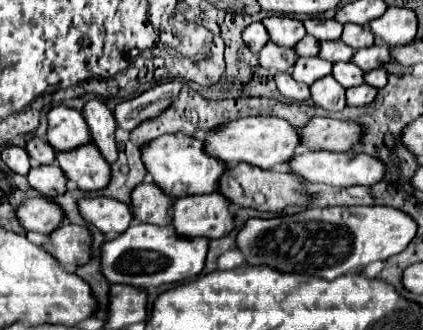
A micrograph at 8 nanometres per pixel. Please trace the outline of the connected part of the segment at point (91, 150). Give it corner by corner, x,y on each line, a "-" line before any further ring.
85,144
57,154
57,164
65,172
67,180
73,180
77,188
85,192
103,190
111,180
111,166
95,144

